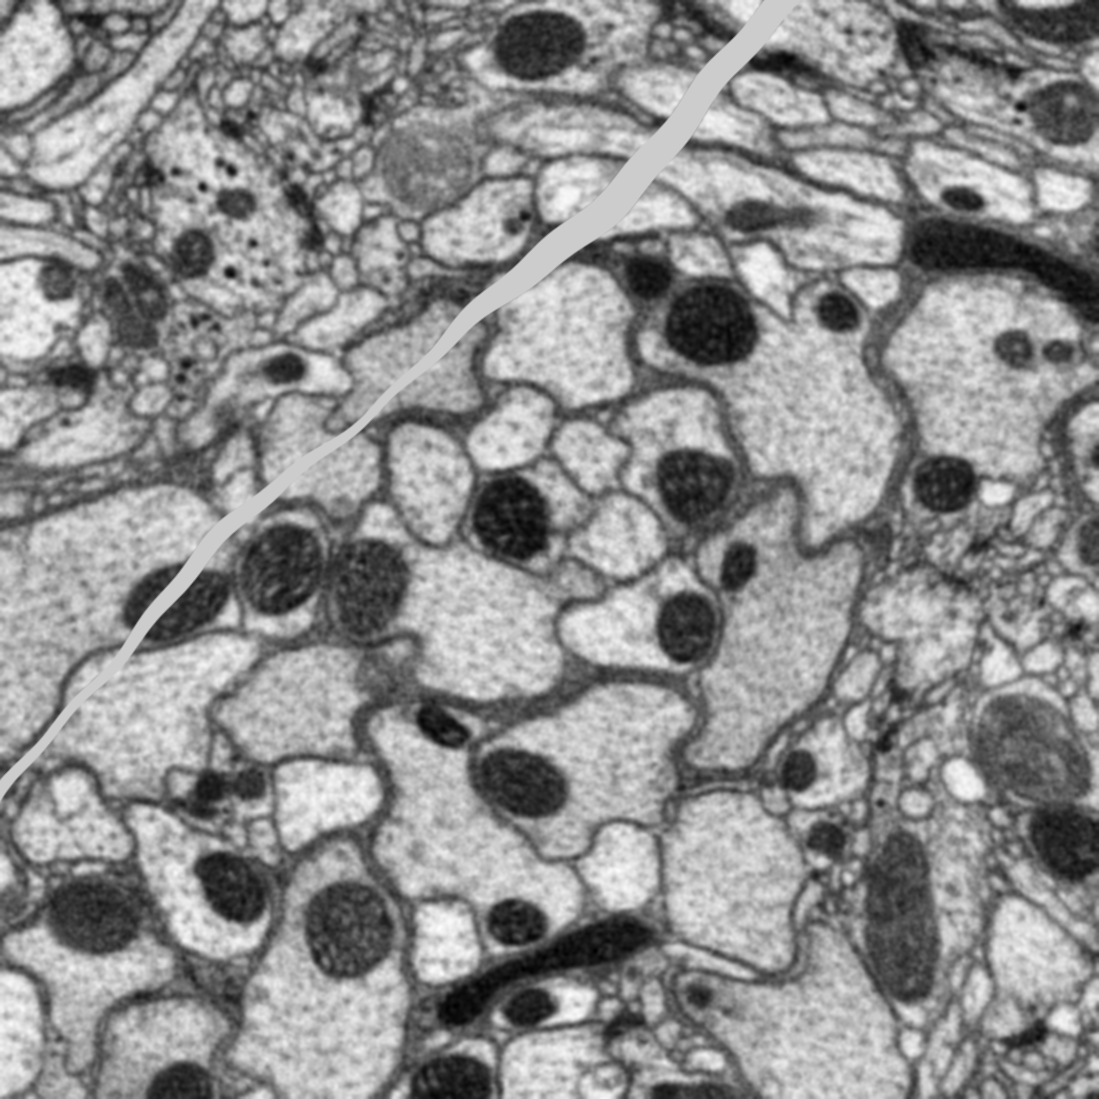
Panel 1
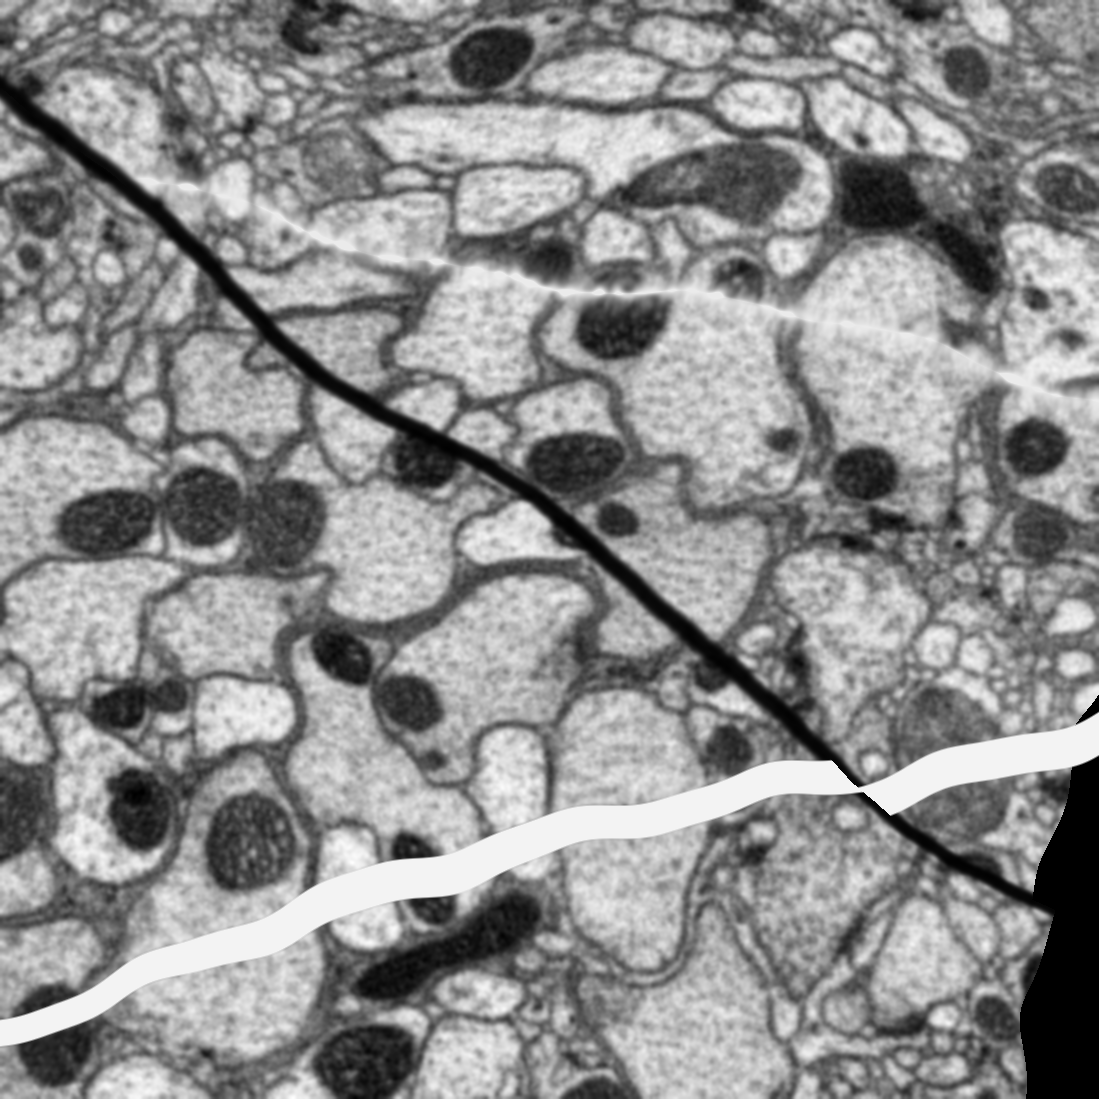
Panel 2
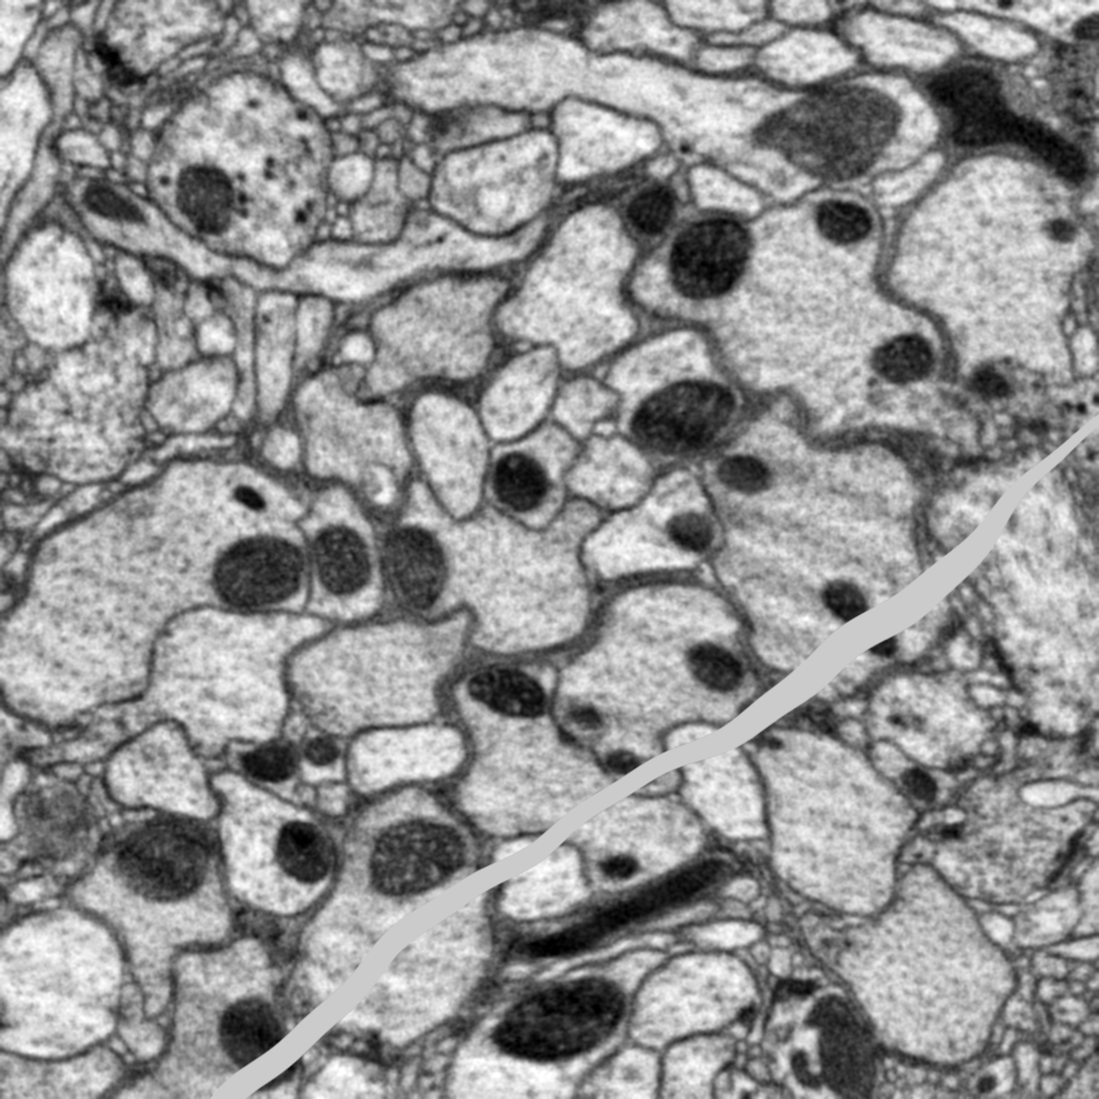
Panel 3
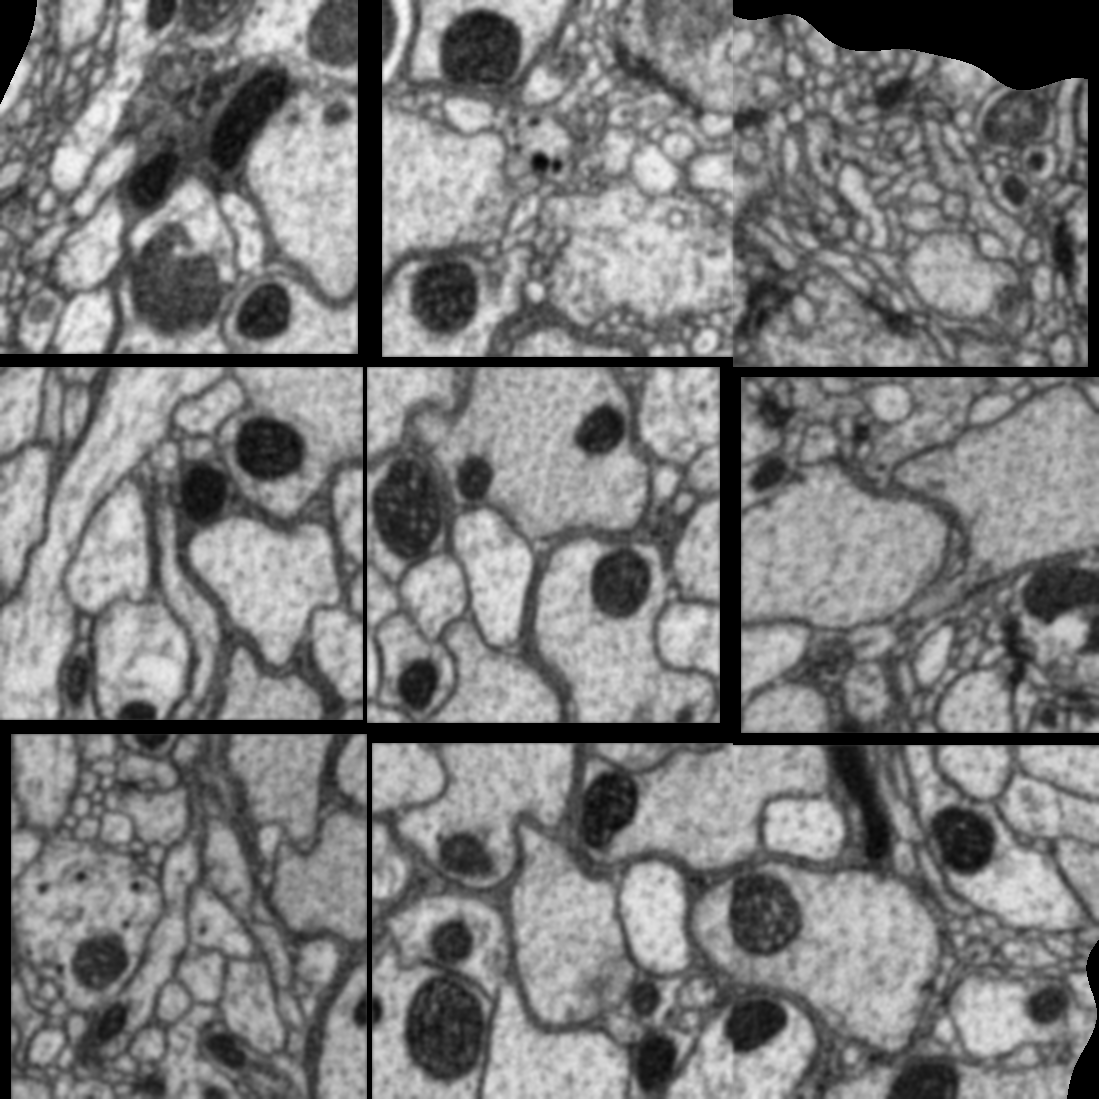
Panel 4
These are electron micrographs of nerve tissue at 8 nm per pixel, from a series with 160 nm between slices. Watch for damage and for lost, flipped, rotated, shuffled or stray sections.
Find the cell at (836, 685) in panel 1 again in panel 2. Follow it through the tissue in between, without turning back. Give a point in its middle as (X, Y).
(758, 638)

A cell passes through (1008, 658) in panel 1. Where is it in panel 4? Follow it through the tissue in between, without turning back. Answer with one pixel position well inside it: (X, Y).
(655, 174)

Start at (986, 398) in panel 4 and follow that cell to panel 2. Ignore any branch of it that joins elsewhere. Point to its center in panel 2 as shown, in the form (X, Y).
(786, 1015)

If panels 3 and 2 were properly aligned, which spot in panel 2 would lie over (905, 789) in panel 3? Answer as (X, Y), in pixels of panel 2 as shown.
(710, 754)

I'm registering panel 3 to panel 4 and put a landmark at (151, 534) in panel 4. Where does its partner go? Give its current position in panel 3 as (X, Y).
(608, 165)

